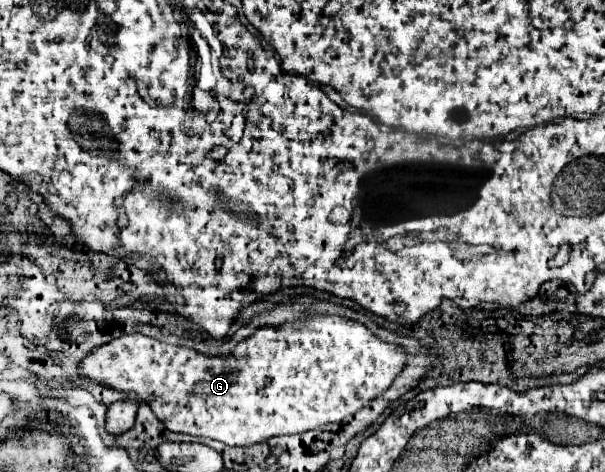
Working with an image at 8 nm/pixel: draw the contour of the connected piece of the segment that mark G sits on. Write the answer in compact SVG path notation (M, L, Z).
M340 315L300 317L280 327L262 325L250 337L242 339L230 355L202 355L194 349L168 345L142 333L122 335L108 345L94 349L82 363L80 375L124 393L136 393L150 405L154 415L176 433L202 435L226 445L254 445L274 435L302 433L332 421L342 421L382 395L406 367L406 349L388 343L354 319Z

